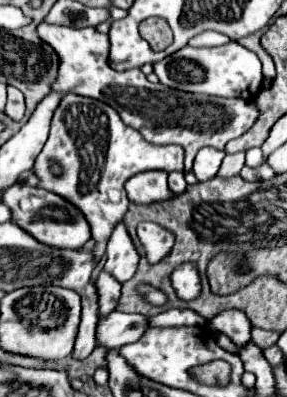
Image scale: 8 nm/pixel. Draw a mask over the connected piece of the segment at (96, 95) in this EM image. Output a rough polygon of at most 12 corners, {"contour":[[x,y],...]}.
{"contour":[[41,23],[53,91],[107,101],[155,145],[223,149],[255,101],[189,95],[107,65],[95,27]]}

